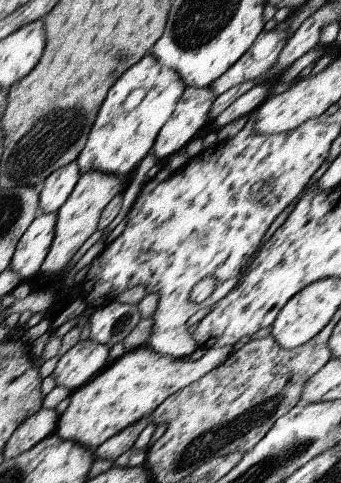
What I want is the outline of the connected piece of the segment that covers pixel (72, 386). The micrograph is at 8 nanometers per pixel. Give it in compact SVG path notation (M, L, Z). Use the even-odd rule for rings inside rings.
M81 340L59 358L52 374L56 385L63 385L71 392L82 388L107 368L109 353L110 349L105 344Z

